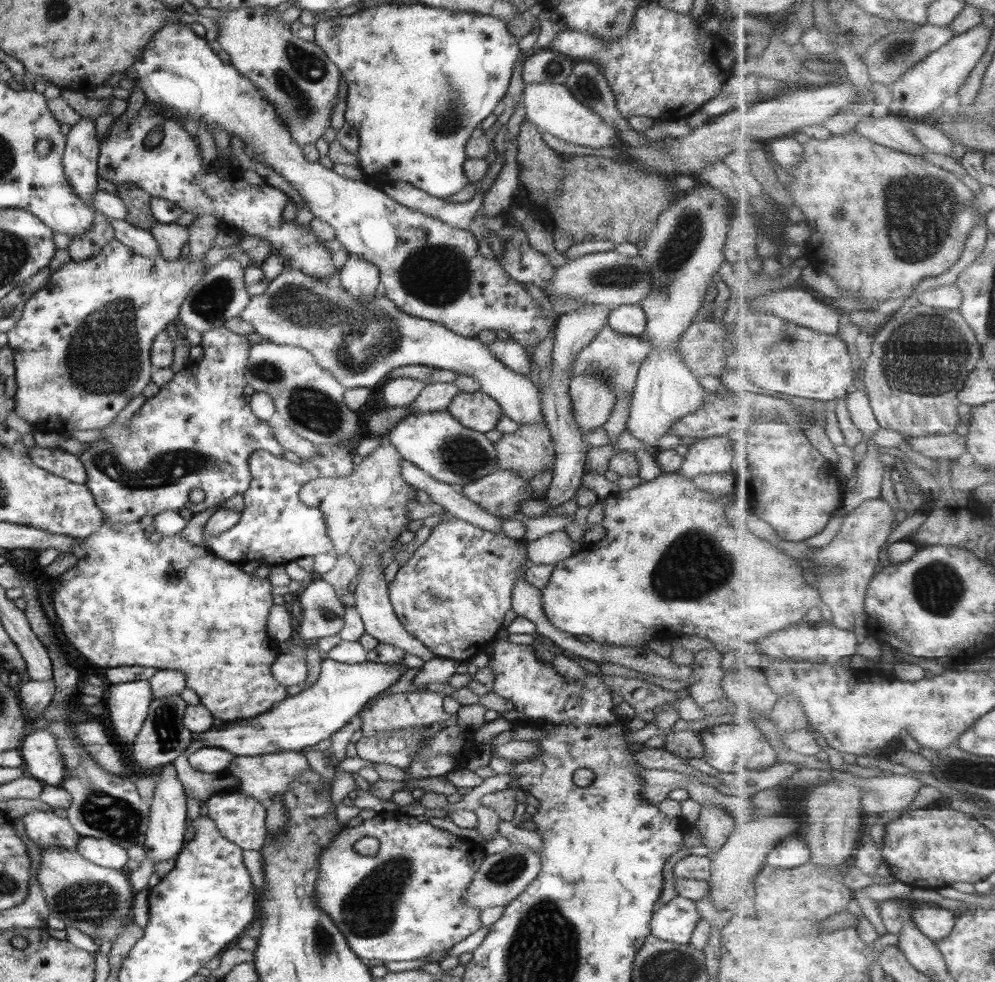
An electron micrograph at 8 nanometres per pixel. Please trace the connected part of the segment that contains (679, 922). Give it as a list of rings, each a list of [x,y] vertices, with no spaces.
[[[677,895],[652,915],[651,934],[664,941],[688,945],[701,918],[693,900]]]

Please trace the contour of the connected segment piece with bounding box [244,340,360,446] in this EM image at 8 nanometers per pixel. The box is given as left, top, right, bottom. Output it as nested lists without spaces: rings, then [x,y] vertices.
[[[262,340],[250,347],[244,376],[255,392],[273,398],[276,416],[304,440],[334,446],[358,435],[360,416],[344,403],[346,389],[307,350]]]

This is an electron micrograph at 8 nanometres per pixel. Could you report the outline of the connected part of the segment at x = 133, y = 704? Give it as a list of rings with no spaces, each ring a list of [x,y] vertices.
[[[148,681],[110,684],[108,696],[103,701],[106,708],[108,708],[108,716],[110,716],[109,733],[117,737],[114,741],[119,744],[122,750],[126,750],[126,752],[131,750],[133,741],[136,740],[138,732],[144,726],[153,699],[153,692]]]

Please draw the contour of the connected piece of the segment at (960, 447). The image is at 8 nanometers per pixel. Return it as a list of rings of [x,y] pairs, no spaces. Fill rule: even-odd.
[[[958,433],[906,437],[906,441],[918,452],[937,460],[953,461],[957,458],[969,458],[969,439],[967,436],[961,436]]]

